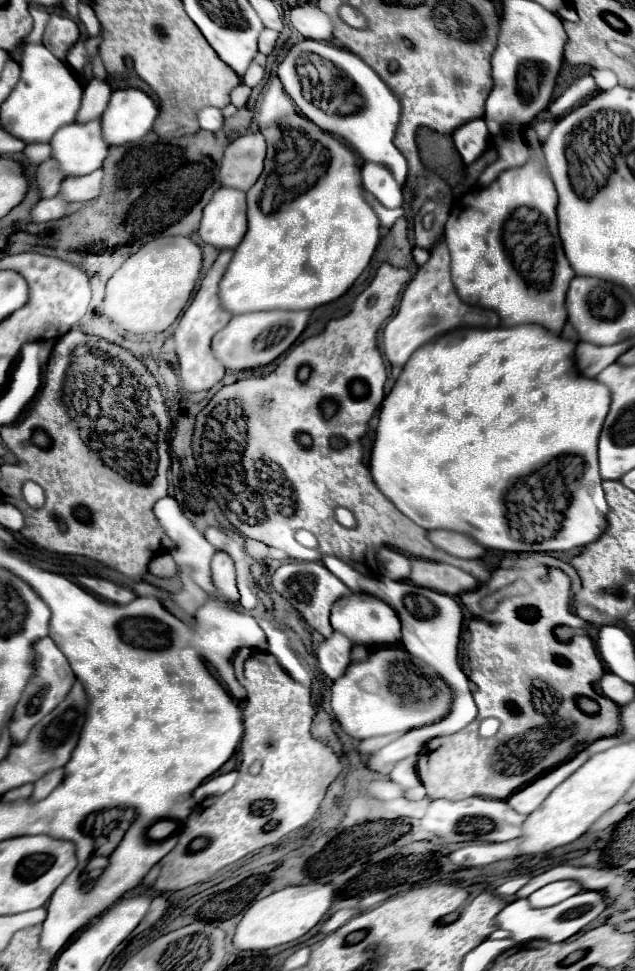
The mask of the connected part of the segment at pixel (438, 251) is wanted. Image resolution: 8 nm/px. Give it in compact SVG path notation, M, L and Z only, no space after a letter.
M439 242L431 250L429 262L421 266L417 274L413 276L413 280L407 284L401 296L397 314L383 328L383 356L391 362L391 366L403 366L411 358L411 354L417 348L421 348L425 342L463 326L493 328L493 326L499 326L499 316L493 310L483 310L483 308L475 308L461 302L449 274L447 244Z

